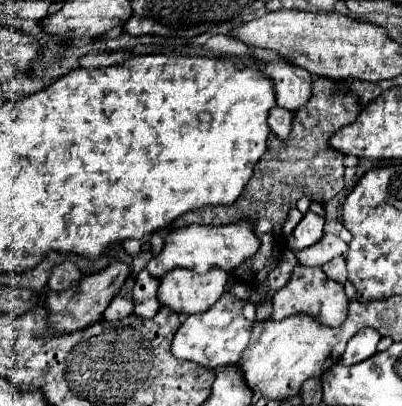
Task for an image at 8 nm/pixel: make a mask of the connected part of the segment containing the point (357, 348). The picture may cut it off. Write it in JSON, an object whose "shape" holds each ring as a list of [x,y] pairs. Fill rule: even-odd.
{"shape":[[[365,329],[365,331],[359,331],[349,343],[347,343],[347,349],[341,357],[341,363],[343,365],[353,365],[353,363],[359,363],[359,361],[365,361],[369,359],[375,351],[377,351],[377,343],[379,343],[381,335],[373,329]]]}

